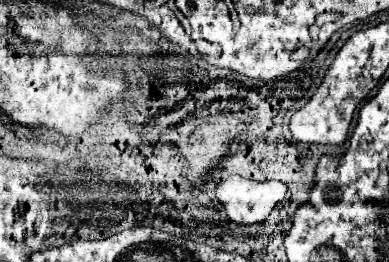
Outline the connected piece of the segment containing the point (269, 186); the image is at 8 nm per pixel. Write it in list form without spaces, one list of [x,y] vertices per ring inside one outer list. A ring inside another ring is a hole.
[[[228,176],[218,186],[218,198],[230,220],[240,224],[262,222],[270,210],[288,192],[288,186],[278,180],[254,182],[242,176]]]

